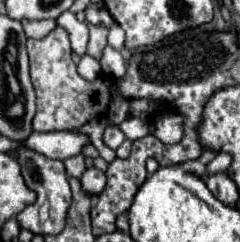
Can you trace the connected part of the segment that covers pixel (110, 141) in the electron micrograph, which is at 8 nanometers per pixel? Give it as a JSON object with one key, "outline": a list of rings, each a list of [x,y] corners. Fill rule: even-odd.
{"outline":[[[110,126],[110,128],[104,130],[104,144],[110,146],[112,150],[116,150],[116,148],[124,142],[124,138],[126,138],[126,136],[124,136],[118,128],[114,128],[114,126]]]}

